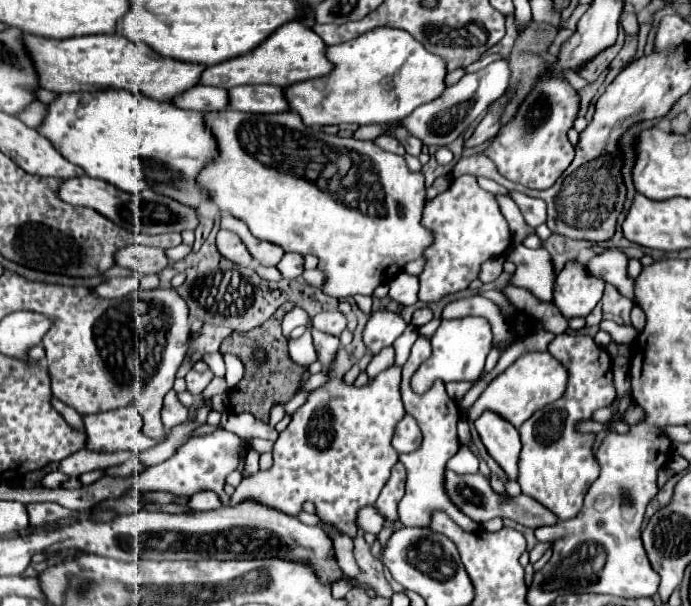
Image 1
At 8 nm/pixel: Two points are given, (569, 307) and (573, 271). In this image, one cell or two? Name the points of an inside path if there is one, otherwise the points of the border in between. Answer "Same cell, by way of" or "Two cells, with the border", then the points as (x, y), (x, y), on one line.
Same cell, by way of (578, 277)

